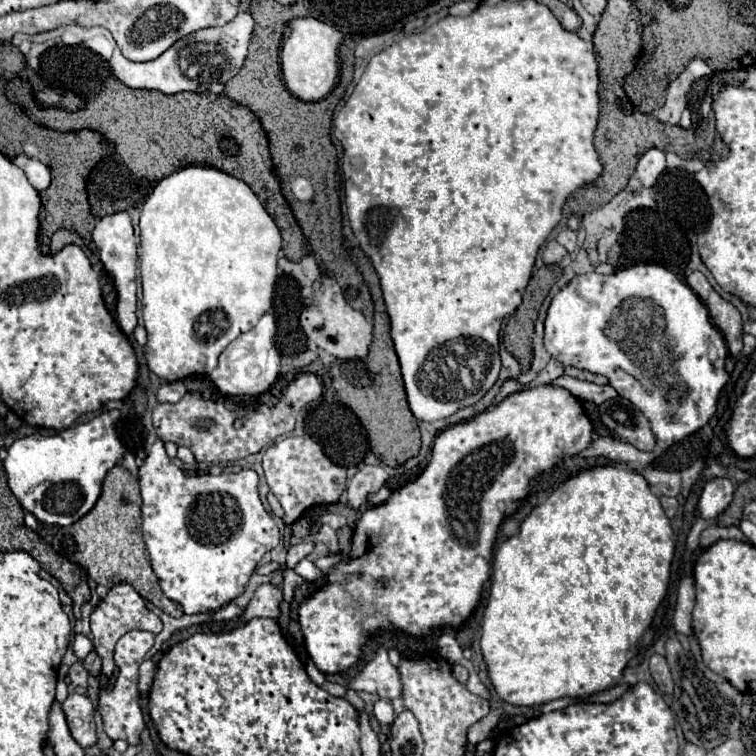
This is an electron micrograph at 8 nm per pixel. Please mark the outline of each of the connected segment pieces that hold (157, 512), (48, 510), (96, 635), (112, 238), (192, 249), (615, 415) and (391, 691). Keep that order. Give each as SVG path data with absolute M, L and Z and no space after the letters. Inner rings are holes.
M159 439L153 443L145 463L139 467L139 487L143 497L141 531L147 543L151 565L163 593L169 599L177 601L187 615L201 611L217 611L225 603L239 597L245 591L249 577L261 557L279 543L279 527L261 505L257 485L259 477L251 469L221 475L185 473L169 461L163 441Z
M103 411L89 423L67 427L53 435L29 435L17 439L3 461L7 483L25 511L47 525L73 525L87 515L101 495L101 485L111 467L125 455L125 443L117 431L119 411Z
M119 583L109 589L109 593L99 601L99 605L91 611L91 633L93 633L93 643L95 643L95 653L103 661L103 673L111 677L115 663L113 663L113 647L131 629L147 629L151 633L161 631L161 619L147 609L145 599L129 585L129 583Z
M125 211L113 213L103 217L95 229L93 229L93 241L99 249L99 259L105 267L105 271L111 275L115 289L117 289L117 323L123 329L123 333L131 335L137 325L137 239L133 235L131 217Z
M187 167L187 169L181 169L177 173L171 173L165 179L161 179L143 205L139 227L139 278L141 287L143 287L143 321L145 321L145 329L147 329L147 343L145 343L143 351L145 351L147 367L157 377L161 377L163 381L169 381L169 383L181 381L189 375L209 375L217 367L217 359L219 359L221 351L233 339L237 339L241 333L247 333L249 329L253 329L255 323L259 321L259 317L271 309L273 289L275 289L275 281L277 281L277 253L281 251L279 229L247 183L243 183L241 179L235 179L223 171L209 169L209 167Z
M615 397L599 407L601 423L619 439L635 445L641 451L653 451L655 437L647 417L627 399Z
M381 647L375 657L363 667L363 671L349 683L351 689L361 689L367 693L377 693L381 699L401 697L401 677L391 665L387 651Z

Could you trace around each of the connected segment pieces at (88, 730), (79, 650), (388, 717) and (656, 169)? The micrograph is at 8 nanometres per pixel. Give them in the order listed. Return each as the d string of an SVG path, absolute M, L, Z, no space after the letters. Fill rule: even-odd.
M71 693L63 703L63 713L69 725L69 731L73 735L73 739L81 745L81 747L91 747L95 745L97 737L95 737L95 719L93 719L93 703L89 701L87 695L81 693Z
M77 633L75 639L73 639L73 653L75 653L79 659L85 659L91 649L93 649L91 639L89 639L87 635L83 635L83 633Z
M377 701L375 707L373 707L373 715L377 717L379 725L381 725L381 733L379 733L379 739L385 741L385 727L389 727L393 723L393 707L389 701Z
M651 147L649 151L645 151L637 163L635 175L641 179L641 183L645 187L651 187L657 177L665 171L665 152L669 149L657 149Z

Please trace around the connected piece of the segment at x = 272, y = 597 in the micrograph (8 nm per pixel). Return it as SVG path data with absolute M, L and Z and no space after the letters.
M261 585L253 599L249 601L249 605L243 609L243 613L239 615L241 621L251 621L255 617L271 617L271 619L277 619L279 617L279 603L281 603L283 595L281 595L281 589L279 587L273 587L273 585Z

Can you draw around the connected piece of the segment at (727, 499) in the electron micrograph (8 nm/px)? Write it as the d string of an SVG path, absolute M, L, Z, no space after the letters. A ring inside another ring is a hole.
M711 479L711 481L707 481L705 487L703 487L699 505L697 505L697 513L703 519L715 519L731 503L733 491L735 491L735 487L729 479Z

